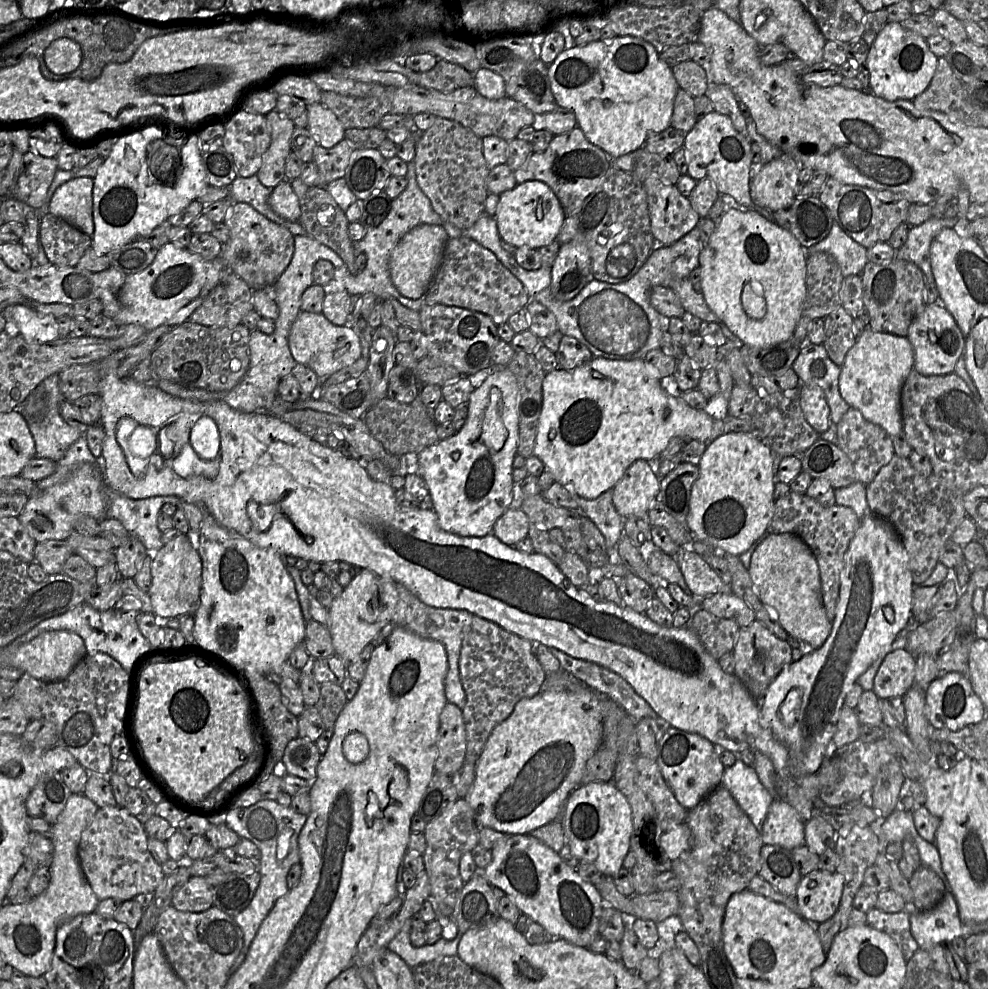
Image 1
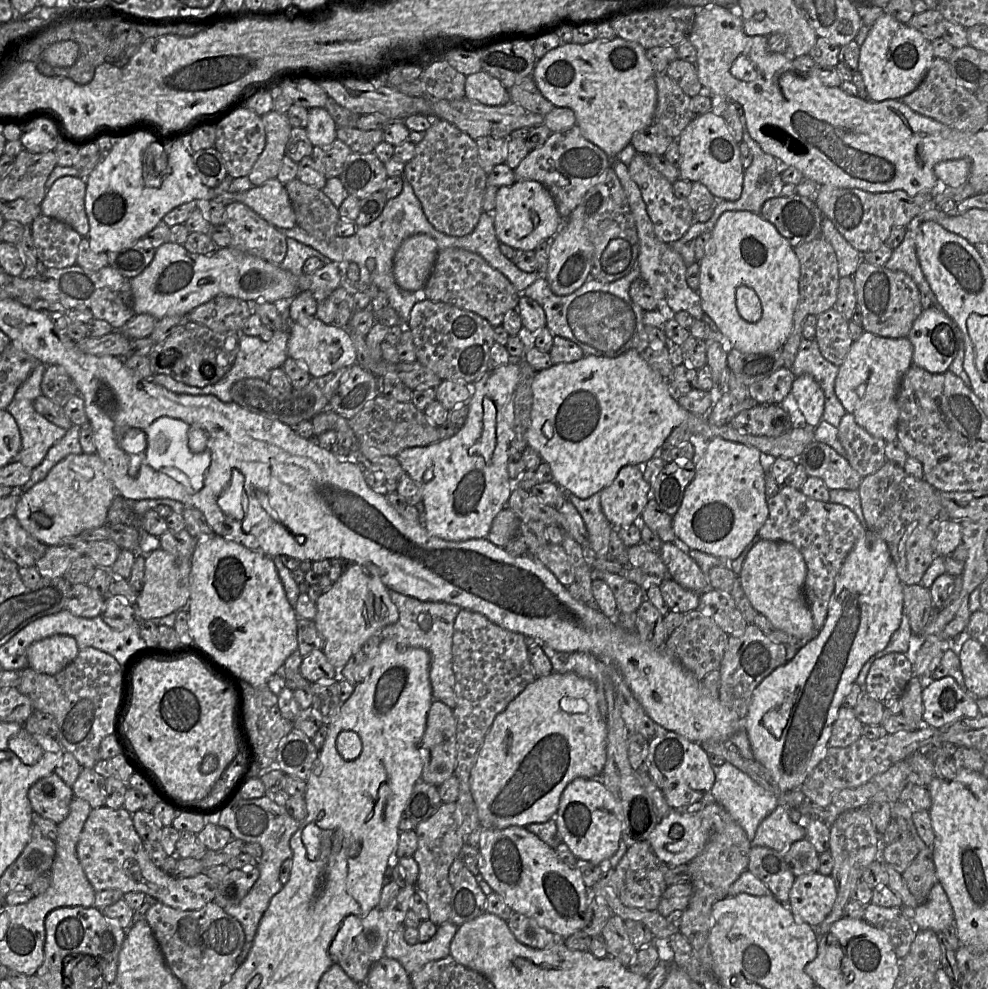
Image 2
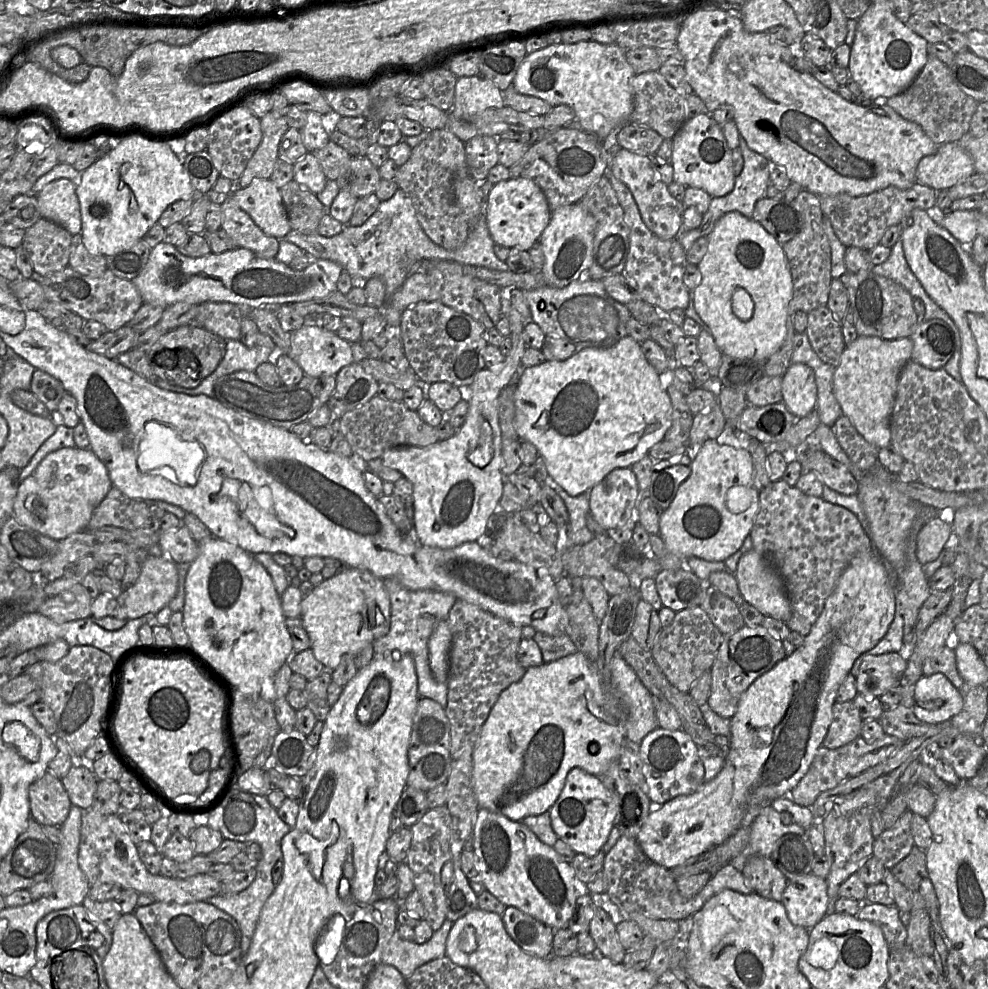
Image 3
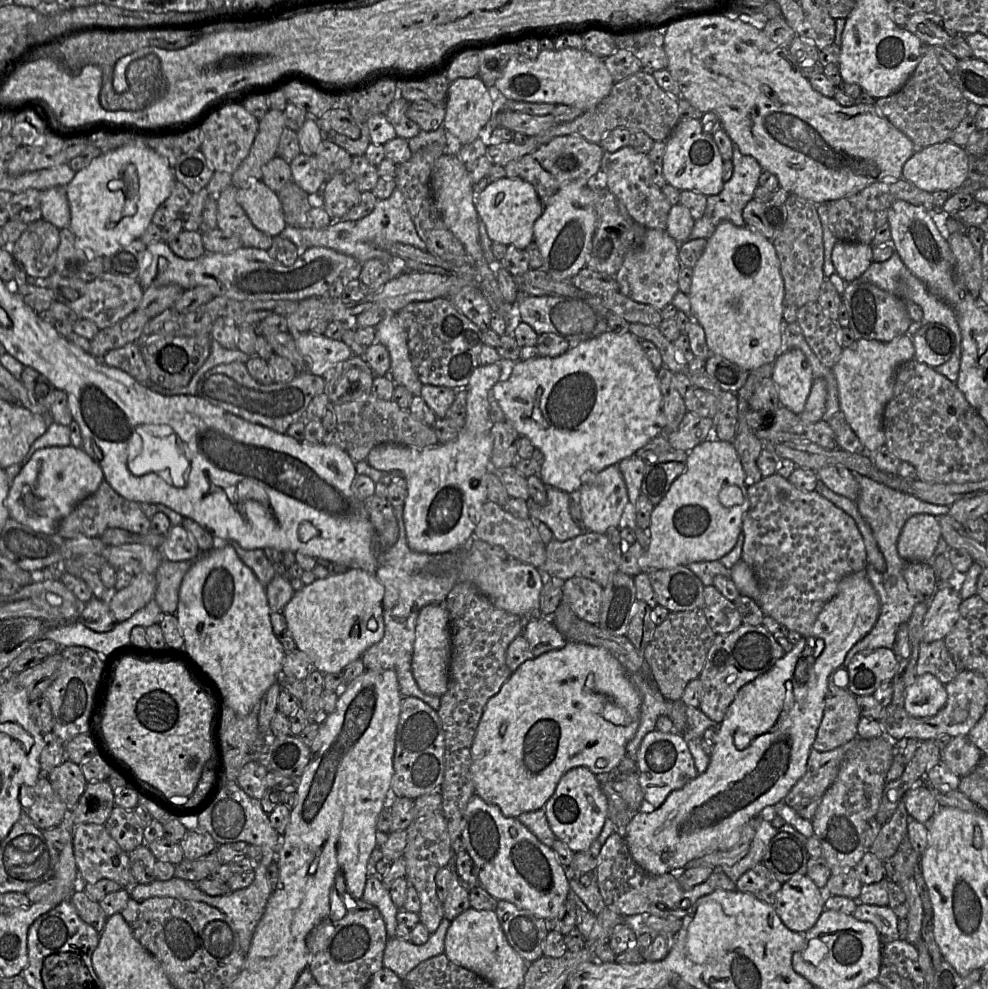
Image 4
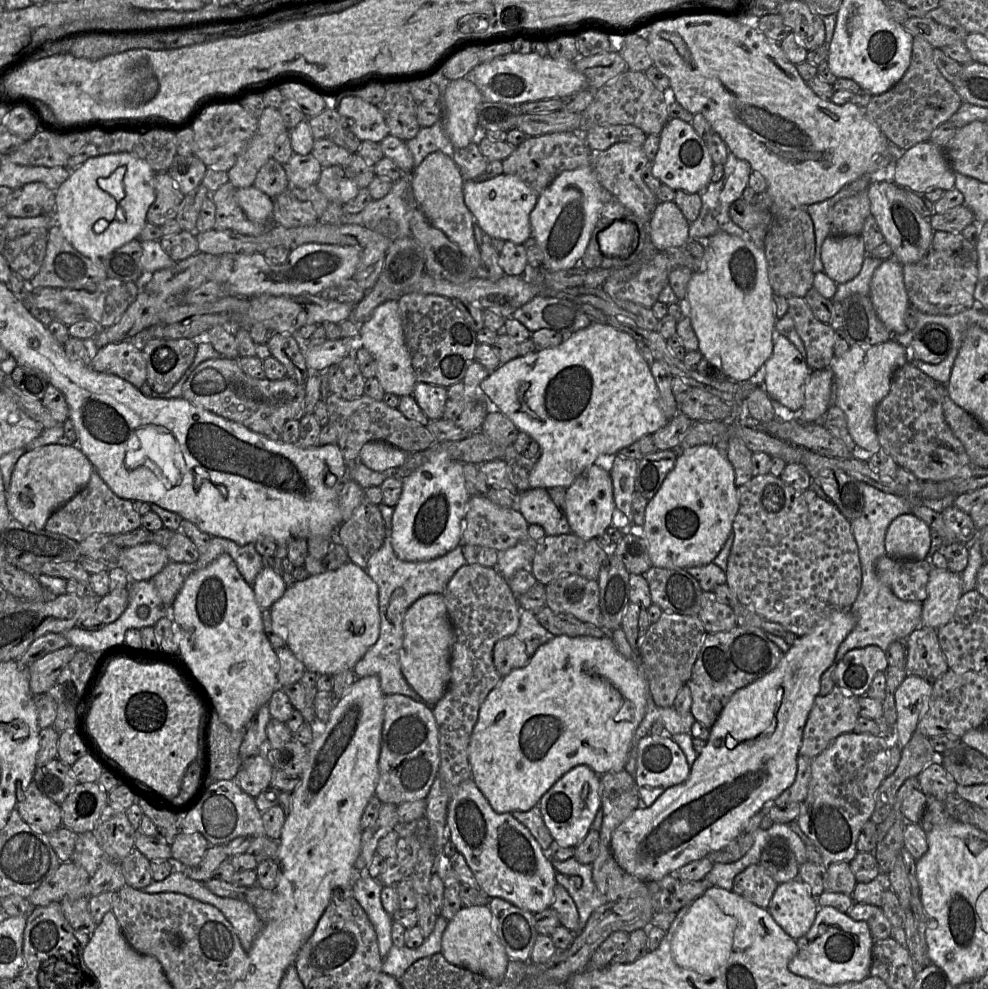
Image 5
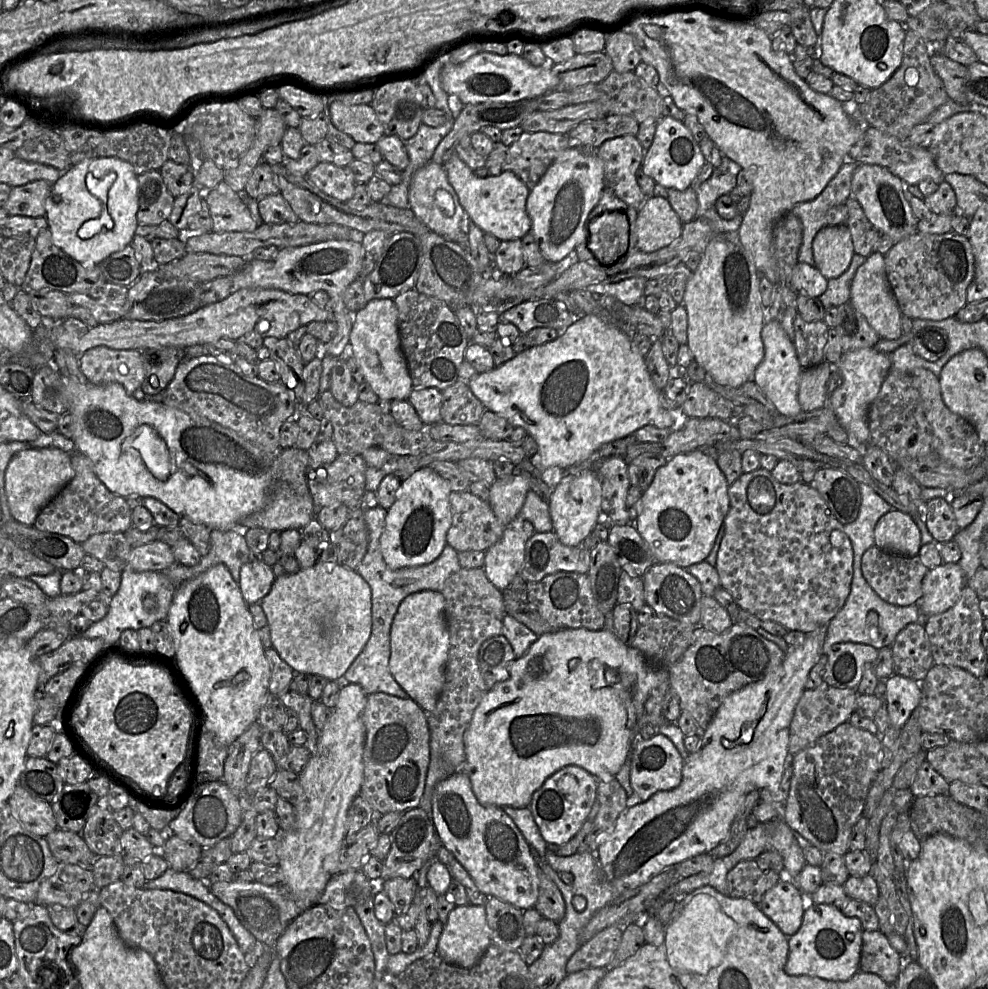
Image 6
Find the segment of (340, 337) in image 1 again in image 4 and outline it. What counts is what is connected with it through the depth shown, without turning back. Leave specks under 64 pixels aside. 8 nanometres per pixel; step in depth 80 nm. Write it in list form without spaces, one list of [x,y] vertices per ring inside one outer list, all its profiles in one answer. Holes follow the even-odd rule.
[[[310,332],[293,335],[308,372],[325,376],[339,362],[349,359],[353,352],[341,340],[333,340]]]

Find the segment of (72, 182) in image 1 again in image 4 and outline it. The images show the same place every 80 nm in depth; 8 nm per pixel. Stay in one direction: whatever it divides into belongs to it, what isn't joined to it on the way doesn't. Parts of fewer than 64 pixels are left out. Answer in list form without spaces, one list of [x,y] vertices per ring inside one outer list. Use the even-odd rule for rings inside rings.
[[[55,186],[41,191],[40,208],[42,219],[59,229],[69,228],[70,208],[64,186]]]

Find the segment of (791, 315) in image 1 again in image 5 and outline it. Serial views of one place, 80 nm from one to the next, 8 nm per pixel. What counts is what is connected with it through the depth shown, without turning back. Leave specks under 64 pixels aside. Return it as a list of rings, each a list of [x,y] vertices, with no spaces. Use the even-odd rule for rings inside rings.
[[[717,232],[705,241],[705,253],[699,269],[688,283],[687,300],[690,319],[698,338],[698,351],[703,358],[719,367],[731,380],[744,382],[754,376],[773,352],[773,335],[777,317],[774,313],[774,292],[769,281],[765,251],[747,237]]]

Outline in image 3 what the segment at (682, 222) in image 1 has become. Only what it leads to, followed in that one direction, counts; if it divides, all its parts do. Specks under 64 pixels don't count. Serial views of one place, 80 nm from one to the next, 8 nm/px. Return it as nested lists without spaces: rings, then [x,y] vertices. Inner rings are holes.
[[[619,149],[609,157],[610,172],[631,191],[645,225],[659,238],[678,238],[682,232],[682,216],[686,206],[675,199],[668,190],[658,171],[651,163],[650,156],[626,149]]]

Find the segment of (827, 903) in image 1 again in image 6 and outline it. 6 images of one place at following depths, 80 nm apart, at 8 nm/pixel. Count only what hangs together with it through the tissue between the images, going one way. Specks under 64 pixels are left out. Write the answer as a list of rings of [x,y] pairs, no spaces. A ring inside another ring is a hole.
[[[779,880],[764,894],[758,907],[786,937],[794,935],[802,924],[805,904],[793,880]]]

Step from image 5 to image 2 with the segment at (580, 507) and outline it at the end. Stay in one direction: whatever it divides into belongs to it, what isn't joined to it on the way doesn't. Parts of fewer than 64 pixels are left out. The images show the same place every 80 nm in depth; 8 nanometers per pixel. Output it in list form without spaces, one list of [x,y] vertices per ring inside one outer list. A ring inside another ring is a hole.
[[[639,465],[621,468],[614,481],[600,493],[602,511],[614,528],[626,527],[640,520],[643,509],[652,498],[651,485],[644,479]]]

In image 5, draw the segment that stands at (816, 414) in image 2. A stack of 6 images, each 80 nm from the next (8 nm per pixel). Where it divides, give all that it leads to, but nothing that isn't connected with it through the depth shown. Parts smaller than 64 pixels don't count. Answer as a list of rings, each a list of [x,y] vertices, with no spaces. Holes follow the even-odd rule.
[[[775,332],[773,352],[763,369],[762,386],[772,401],[777,401],[791,411],[798,411],[804,404],[804,390],[811,369],[799,350],[785,336]]]

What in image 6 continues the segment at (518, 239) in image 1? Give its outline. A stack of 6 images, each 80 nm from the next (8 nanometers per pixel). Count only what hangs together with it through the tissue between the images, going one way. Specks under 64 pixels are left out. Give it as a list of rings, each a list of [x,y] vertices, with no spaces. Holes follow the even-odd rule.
[[[455,150],[449,154],[443,166],[470,221],[485,233],[507,241],[521,240],[531,231],[531,220],[526,210],[530,189],[513,172],[503,171],[497,176],[479,178],[458,157]]]

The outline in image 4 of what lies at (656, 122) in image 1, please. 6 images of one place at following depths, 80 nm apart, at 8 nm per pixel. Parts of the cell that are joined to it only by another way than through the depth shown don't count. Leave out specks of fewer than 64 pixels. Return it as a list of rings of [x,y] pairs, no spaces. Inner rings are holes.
[[[585,49],[540,50],[535,58],[514,55],[497,80],[495,94],[507,100],[531,103],[565,104],[587,111],[598,105],[611,91],[615,81],[604,59]]]

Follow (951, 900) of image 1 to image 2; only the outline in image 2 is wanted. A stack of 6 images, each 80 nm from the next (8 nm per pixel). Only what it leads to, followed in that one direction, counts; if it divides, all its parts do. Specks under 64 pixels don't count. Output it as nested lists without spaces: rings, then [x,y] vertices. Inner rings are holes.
[[[936,883],[928,898],[915,908],[912,924],[916,930],[932,930],[937,934],[954,925],[953,910],[940,883]]]

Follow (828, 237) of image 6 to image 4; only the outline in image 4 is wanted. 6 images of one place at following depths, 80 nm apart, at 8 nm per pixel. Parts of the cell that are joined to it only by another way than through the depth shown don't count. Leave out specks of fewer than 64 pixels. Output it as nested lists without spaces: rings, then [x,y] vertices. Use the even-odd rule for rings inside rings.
[[[838,241],[831,254],[835,273],[845,282],[859,279],[872,263],[872,246]]]

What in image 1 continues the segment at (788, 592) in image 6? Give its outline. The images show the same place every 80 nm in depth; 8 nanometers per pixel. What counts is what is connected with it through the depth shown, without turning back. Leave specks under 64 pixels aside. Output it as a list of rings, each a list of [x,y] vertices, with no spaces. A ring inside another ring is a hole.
[[[792,490],[775,500],[774,515],[766,533],[793,533],[809,546],[819,567],[822,602],[830,621],[835,616],[845,554],[859,526],[859,518],[847,506],[835,504],[831,507],[825,507],[806,494],[798,494]]]

